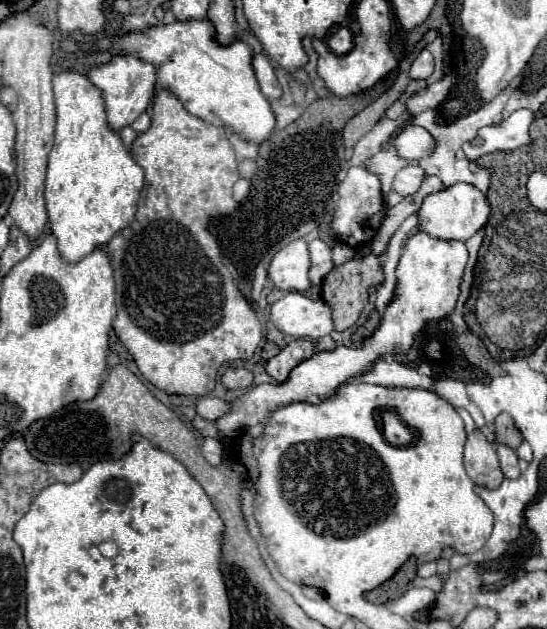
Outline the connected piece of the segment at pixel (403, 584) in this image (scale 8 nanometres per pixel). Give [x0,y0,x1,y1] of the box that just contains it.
[365,557,417,603]

